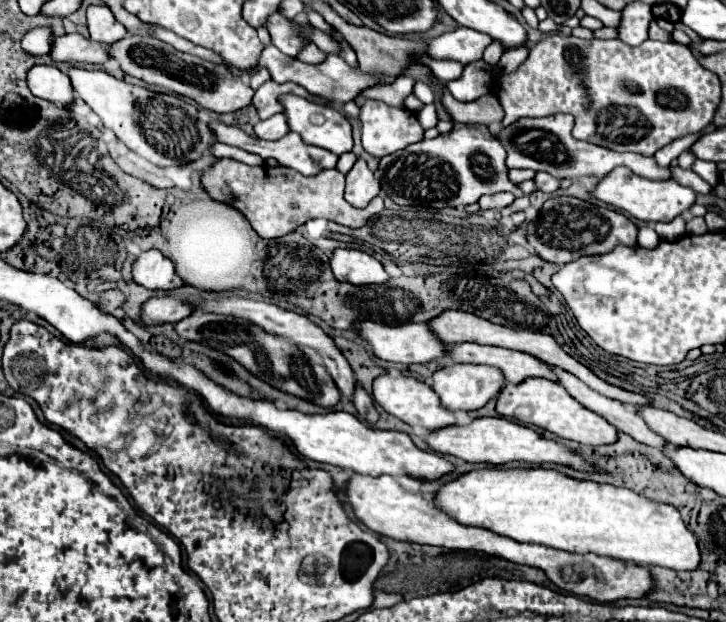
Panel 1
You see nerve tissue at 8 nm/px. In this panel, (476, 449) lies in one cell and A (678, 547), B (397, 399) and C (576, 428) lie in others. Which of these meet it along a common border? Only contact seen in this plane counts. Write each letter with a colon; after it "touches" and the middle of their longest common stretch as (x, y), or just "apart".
A: touches (496, 465)
B: touches (445, 425)
C: touches (513, 420)

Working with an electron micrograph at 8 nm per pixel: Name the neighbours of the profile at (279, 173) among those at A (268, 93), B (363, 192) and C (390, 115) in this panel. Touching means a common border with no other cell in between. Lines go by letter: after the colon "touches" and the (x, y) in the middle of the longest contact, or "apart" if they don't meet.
A: apart
B: touches (349, 202)
C: apart

